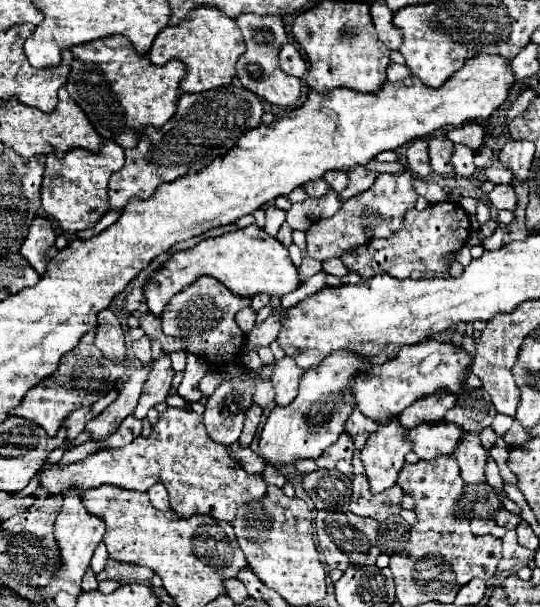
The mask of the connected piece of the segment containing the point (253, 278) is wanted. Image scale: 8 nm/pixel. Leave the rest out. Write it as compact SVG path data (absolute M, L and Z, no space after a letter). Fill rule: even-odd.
M250 225L214 239L204 239L196 247L178 251L166 263L162 263L160 269L154 271L144 285L144 297L150 313L160 315L166 303L176 293L192 285L202 275L218 279L222 285L226 285L232 293L240 297L252 297L256 293L282 297L286 293L292 293L300 285L298 269L290 261L288 249L274 237L270 237L264 229Z

